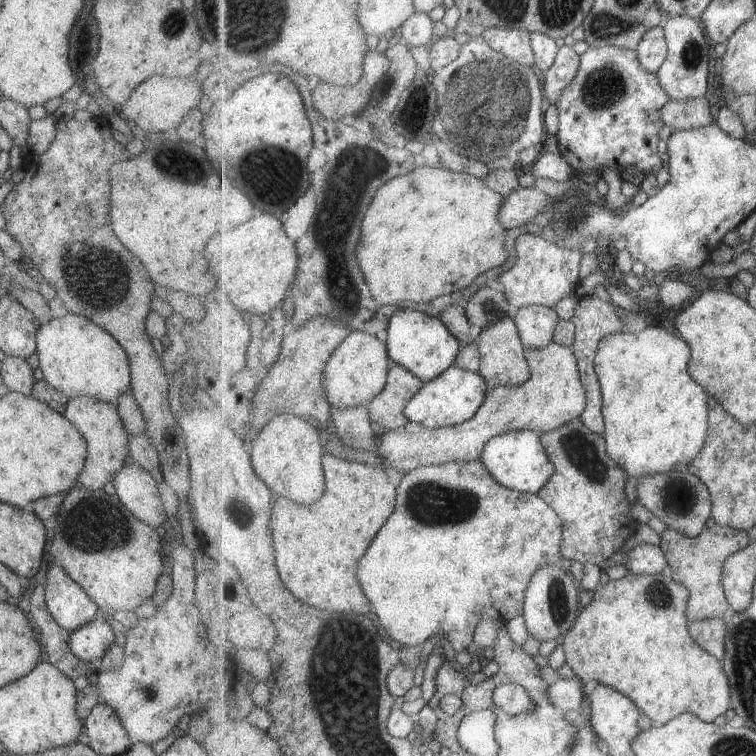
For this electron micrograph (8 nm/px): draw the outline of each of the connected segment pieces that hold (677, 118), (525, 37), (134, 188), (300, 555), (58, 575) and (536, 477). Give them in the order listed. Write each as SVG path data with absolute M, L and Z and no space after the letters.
M704 97L686 100L671 99L662 110L666 126L674 131L706 127L715 123L711 104Z
M488 28L481 37L492 46L493 50L515 58L523 66L536 64L532 33L528 30Z
M173 137L165 141L165 144L155 146L153 150L113 163L108 174L111 184L111 206L109 206L111 230L115 232L119 242L144 266L149 278L155 284L160 284L171 294L179 292L200 299L204 299L211 290L216 290L215 279L202 253L208 238L217 230L227 232L257 215L253 214L255 206L251 198L243 190L233 186L227 174L225 178L219 178L217 172L211 172L211 166L199 168L201 162L207 162L205 156L203 148L197 148L193 143L189 144Z
M325 454L323 458L325 476L329 482L329 490L325 498L313 506L299 506L287 498L279 498L273 508L273 534L277 542L277 566L285 580L285 584L293 590L297 598L305 604L311 604L329 612L371 612L371 602L365 596L364 588L357 578L359 560L368 552L373 540L381 528L395 512L398 487L391 484L387 472L381 466L369 463L357 463L352 460L341 460L333 455Z
M51 565L45 574L44 601L51 618L65 630L74 631L101 616L99 608L89 600L80 586L71 580L61 566Z
M532 430L509 431L493 437L480 459L497 482L522 493L538 493L556 473L556 466L542 443L542 434Z

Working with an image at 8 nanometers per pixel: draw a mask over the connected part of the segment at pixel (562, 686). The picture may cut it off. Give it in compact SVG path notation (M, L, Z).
M577 676L571 679L559 679L550 685L549 696L555 706L571 712L579 709L586 696L590 698L592 692L599 686L599 682L591 681L588 685Z

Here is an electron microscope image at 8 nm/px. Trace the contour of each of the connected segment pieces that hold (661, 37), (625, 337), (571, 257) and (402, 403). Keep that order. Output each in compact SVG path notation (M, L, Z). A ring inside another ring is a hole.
M663 25L648 30L636 48L641 64L652 73L658 73L668 57L668 42Z
M652 322L644 323L639 327L625 331L623 333L613 333L605 337L600 342L600 349L596 356L596 373L600 378L602 397L604 398L604 419L606 422L606 441L608 451L612 459L622 466L629 476L641 478L647 475L669 473L677 468L685 468L692 464L700 456L701 449L704 448L708 440L708 430L710 421L710 400L708 391L701 383L698 383L690 373L689 363L692 360L692 346L680 335L675 336L669 330L655 326Z
M533 233L519 235L515 240L517 260L504 272L495 284L502 288L513 306L528 307L529 305L545 305L551 308L560 304L567 297L575 296L579 286L580 262L585 256L577 247L570 249L553 243L544 235L534 236Z
M393 364L388 372L388 384L367 404L378 430L390 431L405 426L410 421L404 413L405 407L423 387L421 378L403 365Z

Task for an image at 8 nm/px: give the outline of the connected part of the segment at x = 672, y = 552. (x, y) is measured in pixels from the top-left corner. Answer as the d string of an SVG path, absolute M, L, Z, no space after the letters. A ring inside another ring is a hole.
M715 524L711 527L705 527L699 536L690 537L679 532L677 528L669 527L661 538L660 545L668 558L673 578L688 586L691 591L688 619L702 621L728 617L731 606L724 587L724 564L732 554L752 543L753 540L749 538L747 531Z

